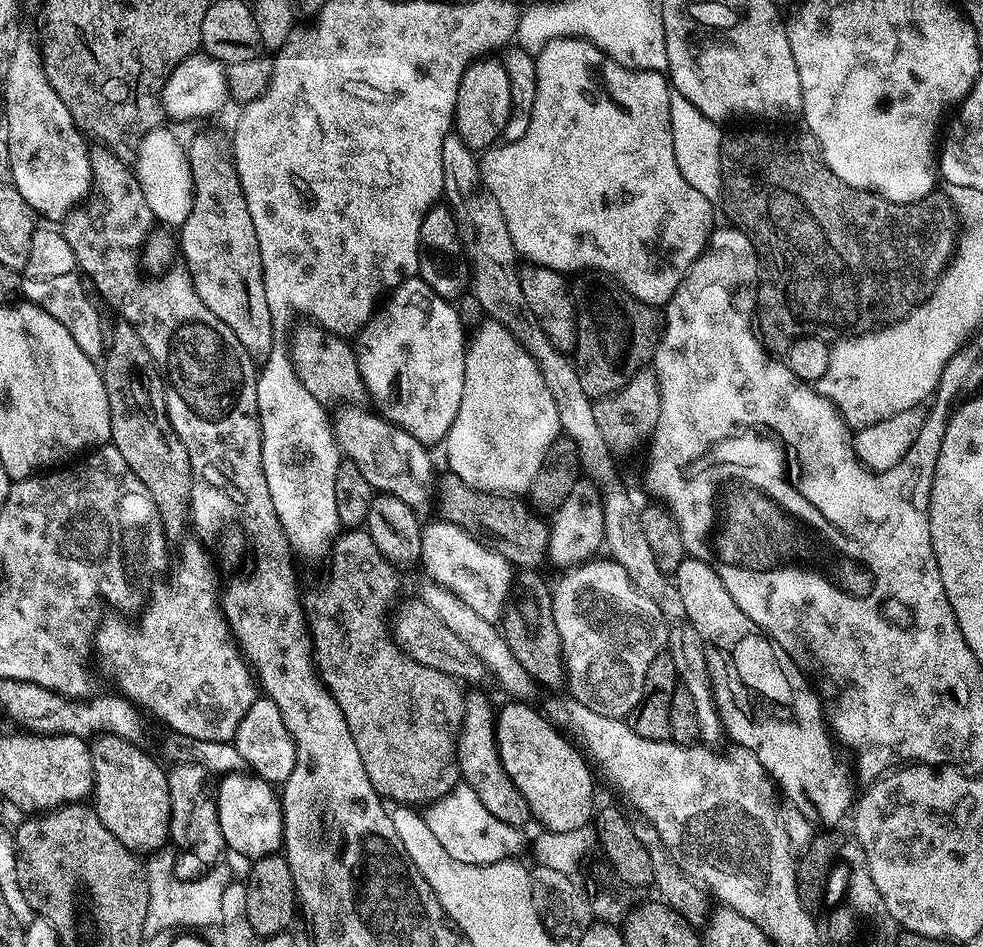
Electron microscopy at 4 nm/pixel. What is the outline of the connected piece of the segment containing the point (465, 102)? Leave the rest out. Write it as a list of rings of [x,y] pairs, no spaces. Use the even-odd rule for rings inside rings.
[[[490,59],[473,60],[462,74],[462,82],[458,86],[454,132],[473,150],[487,150],[493,147],[503,137],[506,122],[512,117],[510,78],[506,76],[506,66],[503,59]]]

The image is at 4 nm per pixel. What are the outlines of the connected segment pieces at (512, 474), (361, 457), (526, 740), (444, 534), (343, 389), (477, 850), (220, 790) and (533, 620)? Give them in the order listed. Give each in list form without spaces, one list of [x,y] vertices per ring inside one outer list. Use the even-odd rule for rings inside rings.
[[[485,319],[466,344],[462,406],[458,406],[458,414],[442,441],[442,449],[448,455],[447,471],[462,478],[466,486],[483,492],[524,494],[536,483],[546,450],[550,450],[559,435],[558,410],[554,407],[554,398],[550,398],[550,390],[546,390],[546,382],[542,382],[542,370],[538,370],[534,358],[506,326]]]
[[[346,410],[340,417],[335,417],[334,431],[336,443],[341,453],[352,460],[362,470],[366,482],[380,494],[402,498],[410,510],[424,518],[434,508],[434,497],[438,492],[438,476],[432,469],[432,456],[429,449],[418,438],[406,430],[397,428],[387,419],[376,416],[364,416],[358,410]]]
[[[512,702],[516,704],[508,704],[504,709],[495,713],[496,718],[496,745],[500,751],[502,758],[502,766],[506,770],[506,774],[510,778],[510,782],[514,782],[514,786],[518,786],[518,790],[522,790],[522,798],[526,798],[526,802],[530,806],[535,823],[540,823],[549,832],[574,832],[579,833],[580,828],[589,827],[590,821],[594,816],[594,807],[592,808],[592,772],[588,769],[589,761],[580,757],[580,752],[560,733],[561,729],[548,719],[543,711],[531,708],[528,704],[520,704],[524,702]]]
[[[443,518],[438,522],[425,523],[420,529],[422,550],[419,561],[424,564],[431,579],[458,594],[458,598],[462,598],[462,602],[471,606],[481,618],[486,618],[486,622],[496,624],[505,615],[510,604],[508,595],[512,592],[513,565],[509,564],[506,558],[502,558],[502,554],[498,554],[483,540],[477,540],[466,530],[448,523]]]
[[[304,332],[300,337],[291,339],[290,355],[297,376],[322,405],[360,406],[358,404],[368,400],[370,395],[364,386],[353,345],[331,333],[316,332]]]
[[[459,783],[451,792],[436,800],[435,803],[429,805],[424,814],[427,826],[434,833],[434,838],[445,847],[450,858],[455,858],[458,862],[466,862],[467,865],[488,865],[494,862],[504,861],[519,857],[520,852],[525,851],[526,840],[524,844],[524,832],[521,828],[514,828],[509,823],[501,822],[498,818],[494,818],[494,814],[490,814],[490,810],[482,805],[478,799],[478,794],[469,788],[466,783]]]
[[[244,770],[229,772],[221,780],[224,781],[219,781],[216,789],[216,805],[225,845],[240,856],[248,856],[249,861],[279,853],[284,843],[284,823],[277,789],[261,776]]]
[[[528,574],[524,580],[524,597],[520,605],[509,607],[502,620],[504,640],[510,646],[510,654],[524,668],[524,672],[540,684],[548,688],[564,688],[566,684],[566,667],[562,638],[558,634],[558,626],[554,626],[552,617],[552,594],[540,574]]]

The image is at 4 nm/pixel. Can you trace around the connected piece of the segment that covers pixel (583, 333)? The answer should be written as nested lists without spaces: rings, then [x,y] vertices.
[[[580,274],[571,281],[572,305],[576,307],[576,373],[593,402],[616,393],[635,372],[655,357],[662,320],[651,304],[636,300],[631,291],[615,283],[603,284],[596,274]]]

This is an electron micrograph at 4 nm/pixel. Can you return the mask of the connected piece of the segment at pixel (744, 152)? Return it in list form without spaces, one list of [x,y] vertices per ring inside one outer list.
[[[801,130],[801,132],[740,132],[737,136],[725,135],[720,146],[719,199],[721,201],[724,200],[724,212],[728,215],[727,223],[731,227],[737,228],[742,234],[746,234],[746,238],[754,246],[756,255],[760,257],[760,283],[756,286],[755,323],[757,325],[768,323],[768,328],[772,331],[773,338],[776,340],[784,339],[786,340],[785,342],[793,342],[805,336],[821,340],[823,336],[844,336],[844,332],[864,332],[864,328],[872,328],[872,324],[888,324],[888,320],[896,320],[896,316],[904,316],[904,312],[908,312],[908,308],[912,308],[912,304],[925,304],[930,299],[932,291],[939,284],[940,277],[944,274],[944,269],[948,267],[958,248],[958,235],[956,236],[958,213],[956,211],[956,205],[950,202],[950,198],[943,191],[934,190],[929,196],[923,196],[914,202],[894,202],[893,200],[887,200],[885,196],[879,196],[877,192],[868,192],[865,188],[850,186],[846,182],[842,182],[842,178],[838,178],[838,174],[834,174],[834,170],[830,170],[830,166],[824,161],[820,143],[807,130]]]

